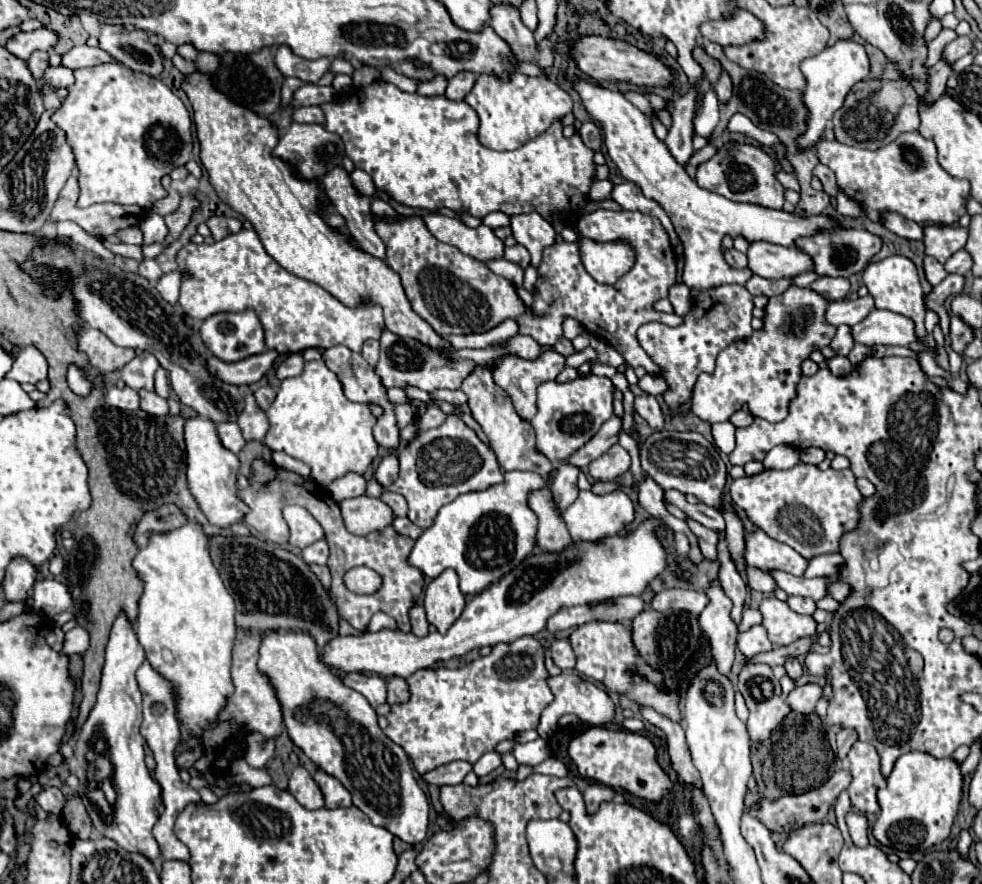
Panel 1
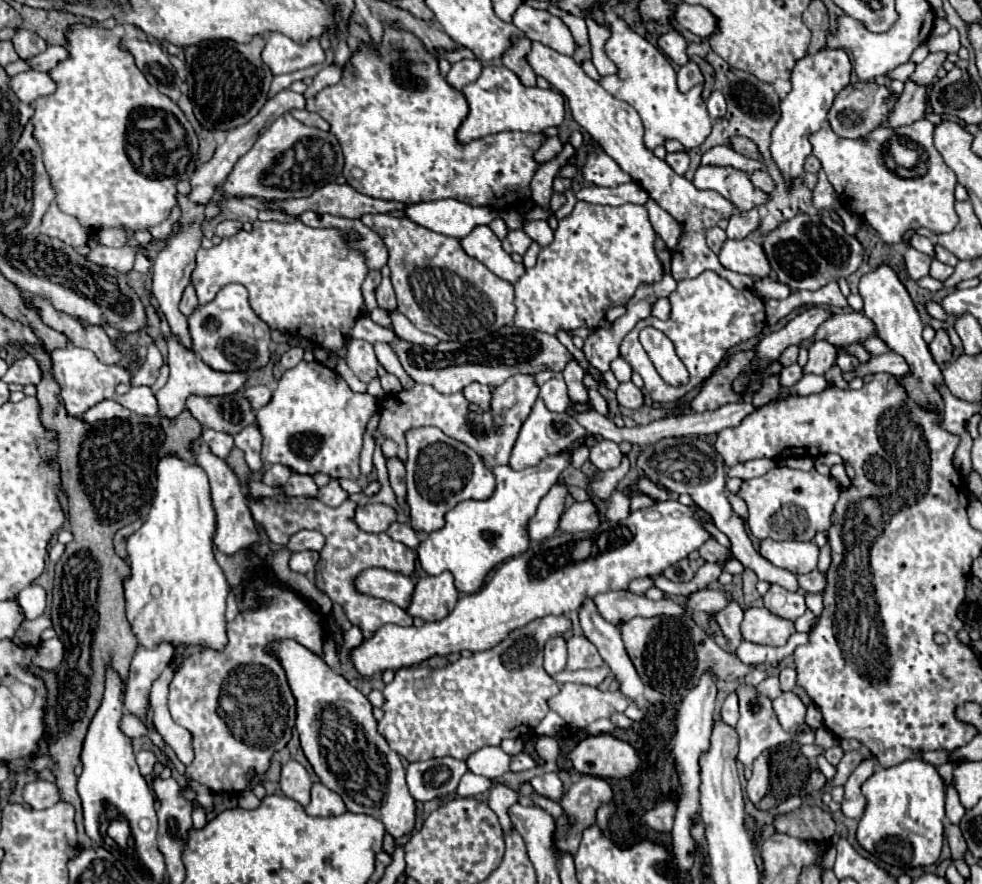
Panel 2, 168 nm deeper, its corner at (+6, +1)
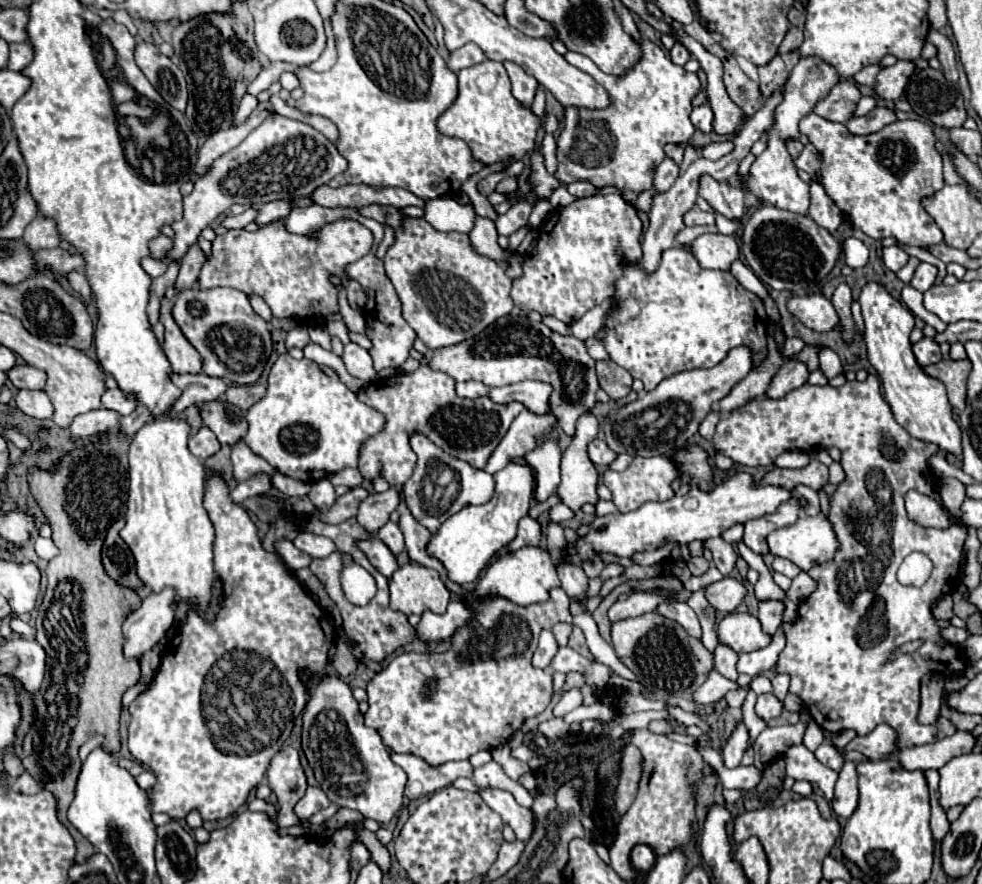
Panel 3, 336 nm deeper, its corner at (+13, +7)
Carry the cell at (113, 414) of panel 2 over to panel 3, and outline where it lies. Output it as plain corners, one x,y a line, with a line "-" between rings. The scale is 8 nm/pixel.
93,409
91,413
83,413
79,417
75,417
75,421
71,423
71,435
77,439
87,439
99,433
105,433
107,429
115,427
119,423
121,415
115,413
113,409

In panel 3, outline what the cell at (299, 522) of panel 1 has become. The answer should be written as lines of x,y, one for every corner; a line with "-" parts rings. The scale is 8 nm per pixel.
299,531
299,535
293,539
293,545
311,557
327,557
335,551
335,543
323,535
315,535
309,531

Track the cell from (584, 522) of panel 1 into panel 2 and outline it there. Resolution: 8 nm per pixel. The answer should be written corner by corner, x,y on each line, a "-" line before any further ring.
592,501
584,503
572,503
562,519
560,519
560,529
566,533
580,533
580,531
594,531
600,523
600,513
598,507

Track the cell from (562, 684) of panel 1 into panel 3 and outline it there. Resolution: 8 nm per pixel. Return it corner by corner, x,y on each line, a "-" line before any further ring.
579,687
569,689
569,691
565,691
565,693
561,695
561,699
555,703
553,715
563,717
563,715
571,713
573,709
577,709
581,703
583,703
583,693
581,693
581,689
579,689

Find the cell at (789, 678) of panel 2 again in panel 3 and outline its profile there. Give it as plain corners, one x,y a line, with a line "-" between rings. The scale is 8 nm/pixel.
777,673
777,675
773,675
771,683
773,683
773,693
775,693
779,699
785,699
785,695
787,695
787,691
789,691
789,677
787,677
787,673

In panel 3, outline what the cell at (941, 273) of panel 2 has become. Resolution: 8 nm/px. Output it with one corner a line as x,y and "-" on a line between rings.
919,263
917,271
915,271
913,279
911,279
911,285
915,289
919,289
921,293
925,293
933,285
935,277
937,277
937,267
935,265
931,265
931,263

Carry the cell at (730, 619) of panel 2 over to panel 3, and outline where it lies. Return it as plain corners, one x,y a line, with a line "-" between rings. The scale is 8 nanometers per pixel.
717,643
715,651
715,669
727,677
727,679
737,679
737,653
733,649
727,649
727,645
723,643

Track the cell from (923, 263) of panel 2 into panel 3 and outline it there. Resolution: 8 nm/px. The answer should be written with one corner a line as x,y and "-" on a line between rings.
897,245
883,249
883,263
885,263
887,269
899,271
907,261
909,261
909,253
905,249
901,249

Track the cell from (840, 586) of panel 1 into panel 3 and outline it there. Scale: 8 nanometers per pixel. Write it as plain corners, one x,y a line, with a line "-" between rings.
775,557
773,569
775,569
777,573
787,575
789,579
793,579
793,577
797,577
797,575
801,573
801,569
799,569
795,563
791,563
791,561
787,561
787,559
781,559
781,557

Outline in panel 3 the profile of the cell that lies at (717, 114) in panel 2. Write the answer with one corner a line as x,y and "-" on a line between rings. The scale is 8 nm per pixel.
699,105
693,109
691,113
691,121
697,129
701,131
711,131
711,121
713,121
713,113
711,113
711,105

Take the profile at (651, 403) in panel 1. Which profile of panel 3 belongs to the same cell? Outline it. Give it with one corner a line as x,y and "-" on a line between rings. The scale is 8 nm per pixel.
599,361
597,363
597,377
601,389
611,397
611,399
625,399
631,393
631,375
615,365
613,361

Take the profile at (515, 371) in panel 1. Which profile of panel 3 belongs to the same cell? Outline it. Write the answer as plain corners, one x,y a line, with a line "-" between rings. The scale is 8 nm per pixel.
421,365
415,373
397,373
387,379
377,379
357,393
357,397
365,405
373,407
385,417
383,429
375,437
363,441
359,449
359,471
365,479
373,479
377,473
383,471
389,485
403,485
407,481
417,461
413,449
407,443
407,437
413,429
425,433
447,453
471,463
473,467
485,467
491,453
495,451
495,445
499,445
499,441
507,433
511,421
523,411
523,405
519,405
517,401
499,405
491,399
479,399
473,403
473,411
455,417
455,405
461,406
465,401
457,397
455,383
449,375

